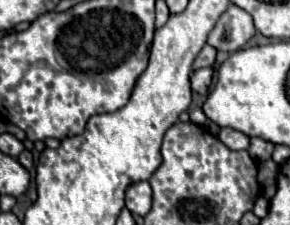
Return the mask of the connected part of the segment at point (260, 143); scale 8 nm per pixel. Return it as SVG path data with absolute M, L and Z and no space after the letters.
M250 138L250 148L248 148L248 154L256 160L256 162L264 162L272 156L274 152L274 144L272 142L266 142L262 138Z

